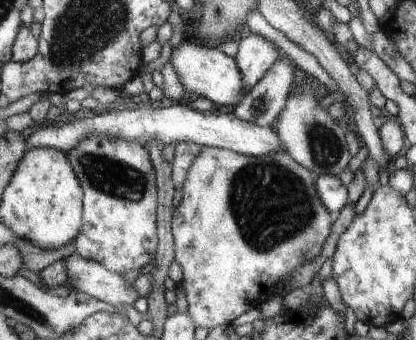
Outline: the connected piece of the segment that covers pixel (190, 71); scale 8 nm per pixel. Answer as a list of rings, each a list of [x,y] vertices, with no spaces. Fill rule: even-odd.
[[[189,39],[173,50],[170,61],[190,98],[200,96],[210,99],[215,106],[236,107],[246,96],[245,78],[237,61],[217,49],[191,45]]]

